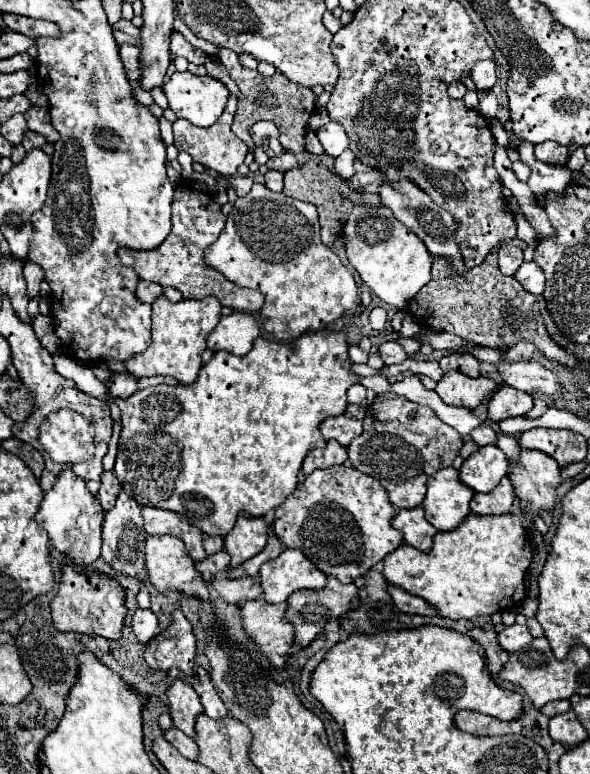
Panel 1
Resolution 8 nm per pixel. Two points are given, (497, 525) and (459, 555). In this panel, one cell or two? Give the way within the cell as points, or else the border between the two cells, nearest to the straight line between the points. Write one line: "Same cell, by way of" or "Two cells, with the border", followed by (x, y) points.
Same cell, by way of (488, 544), (473, 548)

